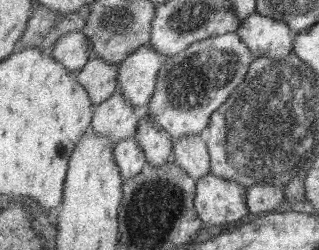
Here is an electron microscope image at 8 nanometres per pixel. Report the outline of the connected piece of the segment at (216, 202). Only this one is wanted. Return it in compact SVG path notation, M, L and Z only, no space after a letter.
M213 173L197 181L195 205L205 227L250 219L248 187Z

